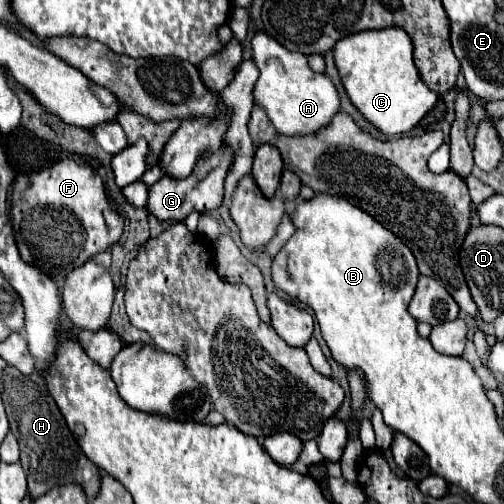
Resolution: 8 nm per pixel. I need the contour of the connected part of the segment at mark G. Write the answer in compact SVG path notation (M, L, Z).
M221 148L215 154L209 154L201 164L197 164L195 172L185 180L173 180L169 176L163 176L159 182L155 182L149 188L149 200L147 200L147 212L149 216L155 216L159 222L183 222L191 212L211 212L223 202L223 182L225 174L229 170L231 154Z

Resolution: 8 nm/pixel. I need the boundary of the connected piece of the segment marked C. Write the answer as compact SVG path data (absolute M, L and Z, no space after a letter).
M401 28L367 30L345 36L335 44L333 58L351 104L385 136L409 132L437 102L437 94L429 90L417 74L411 38Z

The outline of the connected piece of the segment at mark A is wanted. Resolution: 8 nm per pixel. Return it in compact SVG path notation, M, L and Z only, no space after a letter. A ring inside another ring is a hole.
M257 32L251 40L251 58L259 68L259 80L253 88L255 106L265 108L271 124L277 132L285 136L313 134L337 114L339 110L339 94L331 80L323 74L313 72L307 66L307 56L299 52L289 52L271 36Z

